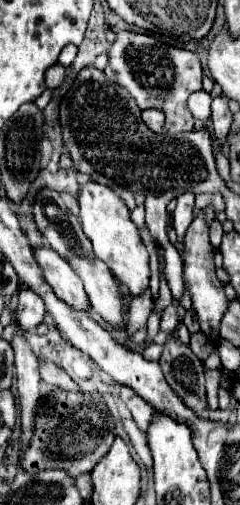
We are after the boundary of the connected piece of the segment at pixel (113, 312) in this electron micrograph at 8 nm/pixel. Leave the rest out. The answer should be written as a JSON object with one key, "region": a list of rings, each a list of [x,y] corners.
{"region":[[[37,192],[35,194],[35,200],[31,202],[33,204],[33,220],[37,224],[37,228],[41,230],[43,238],[47,240],[47,244],[51,248],[55,248],[67,262],[69,266],[75,270],[75,274],[83,280],[83,286],[85,286],[85,292],[89,296],[89,302],[91,306],[113,326],[113,328],[125,328],[127,326],[127,320],[123,316],[123,310],[121,310],[121,300],[119,300],[119,292],[117,292],[117,280],[115,276],[111,274],[111,270],[107,268],[107,264],[103,264],[93,248],[91,248],[91,240],[83,234],[81,230],[81,224],[75,216],[69,216],[69,212],[47,212],[45,210],[45,204],[47,202],[55,202],[55,206],[59,206],[61,210],[65,210],[65,204],[59,200],[59,194],[57,192]]]}

